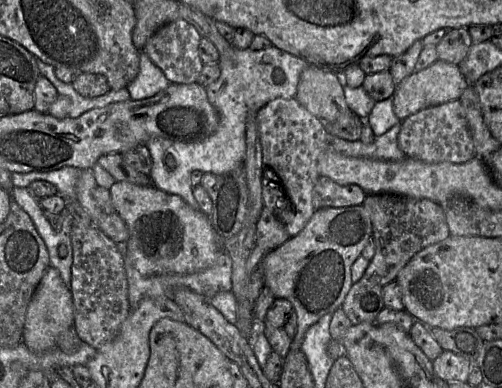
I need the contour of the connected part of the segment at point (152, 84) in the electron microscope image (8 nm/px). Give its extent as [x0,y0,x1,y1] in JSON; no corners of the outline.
[127,51,171,101]

